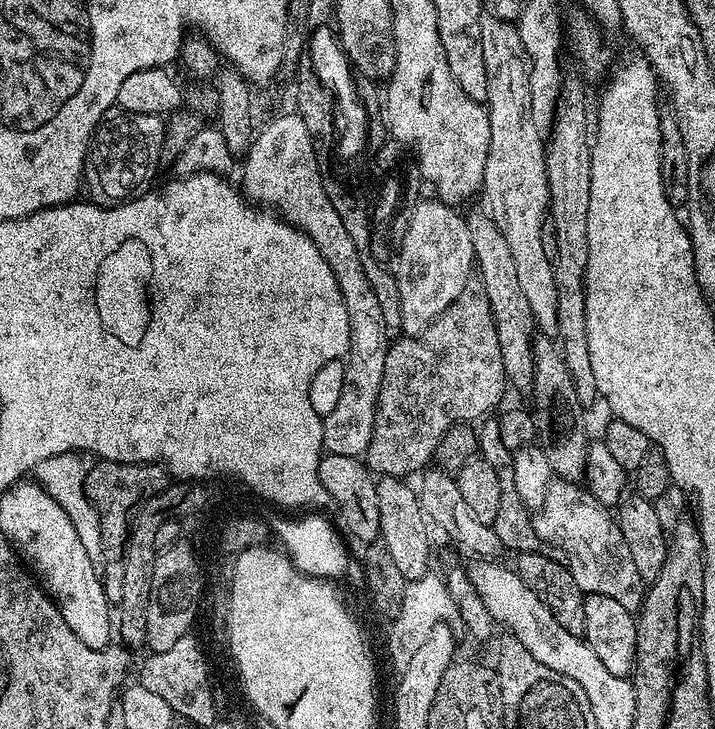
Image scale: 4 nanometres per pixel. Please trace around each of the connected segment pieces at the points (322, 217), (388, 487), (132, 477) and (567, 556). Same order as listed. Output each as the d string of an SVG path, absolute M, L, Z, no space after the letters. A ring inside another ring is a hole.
M287 110L255 133L242 160L244 188L242 192L253 205L271 210L280 219L305 232L318 246L322 258L334 270L338 286L344 295L350 318L350 346L344 368L344 385L336 396L336 405L329 410L324 422L324 452L329 456L363 457L371 444L375 428L376 403L382 386L383 366L390 347L390 331L383 321L382 307L363 272L362 253L350 240L342 221L338 218L326 196L326 176L320 173L322 164L316 160L310 133L295 110Z
M380 476L376 482L378 490L378 514L380 515L380 535L379 539L386 546L386 550L390 550L390 558L394 558L394 563L398 565L398 570L402 573L405 582L417 580L425 576L429 570L428 564L432 560L432 548L428 545L428 528L429 521L424 515L420 498L415 487L408 485L407 479L398 476Z
M96 462L88 469L86 478L86 488L88 490L88 501L95 508L100 519L100 529L102 530L102 550L104 551L104 562L102 565L102 579L104 581L104 593L108 596L109 605L115 604L122 599L122 566L124 565L124 547L128 537L128 525L130 514L135 512L144 501L154 494L158 494L170 483L169 473L163 464L153 462L147 467L132 466L122 462L124 480L110 480L116 476L116 462L113 464L101 464L104 470L100 470L100 463ZM112 468L112 470L108 470ZM106 474L108 480L106 480ZM98 484L98 486L96 486Z
M553 479L543 506L532 516L534 530L542 540L559 547L571 577L585 595L606 594L633 612L639 611L646 582L635 569L634 560L622 538L615 515L575 481Z

